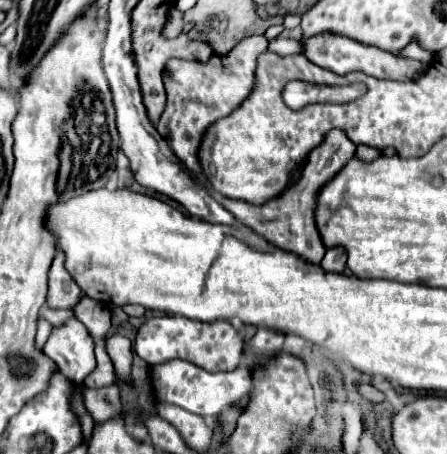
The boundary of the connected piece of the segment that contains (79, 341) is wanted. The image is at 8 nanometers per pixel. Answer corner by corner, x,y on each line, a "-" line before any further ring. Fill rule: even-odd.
70,319
66,325
52,329
44,353
56,361
60,373
70,381
86,379
96,369
94,341
78,319

